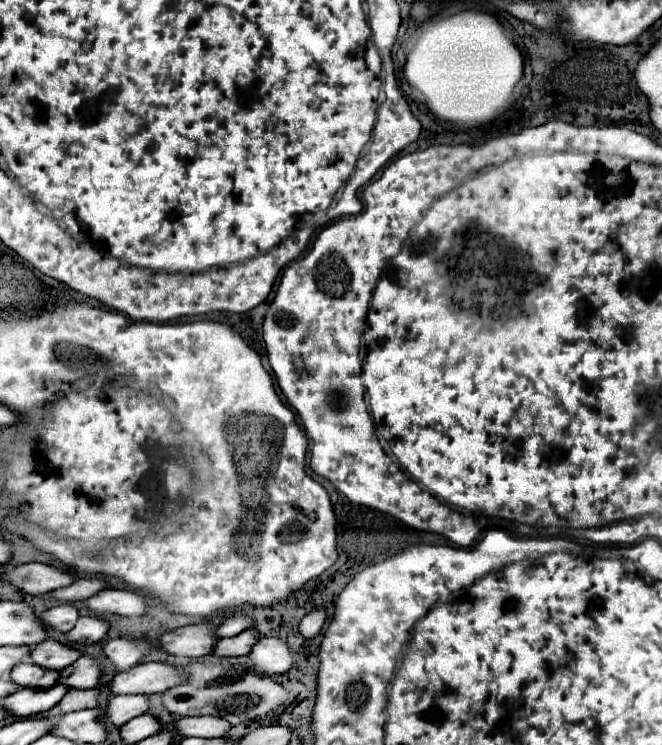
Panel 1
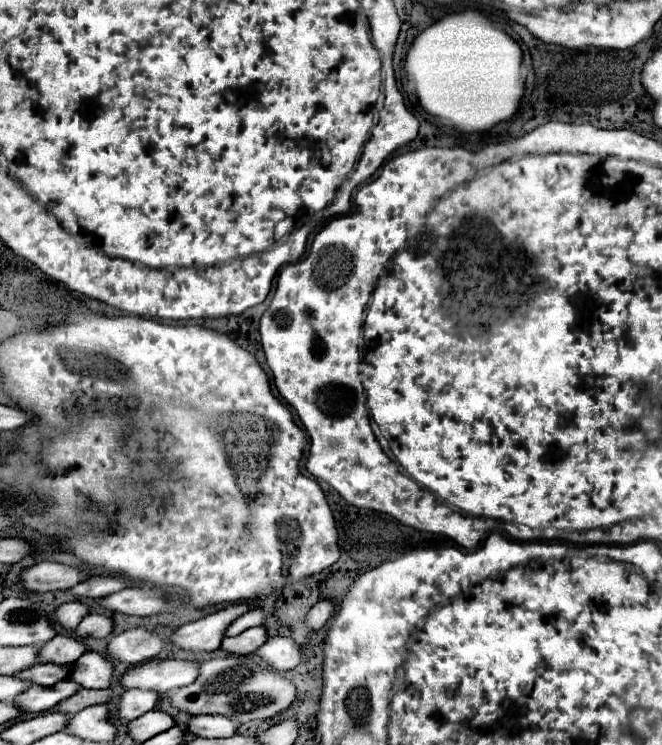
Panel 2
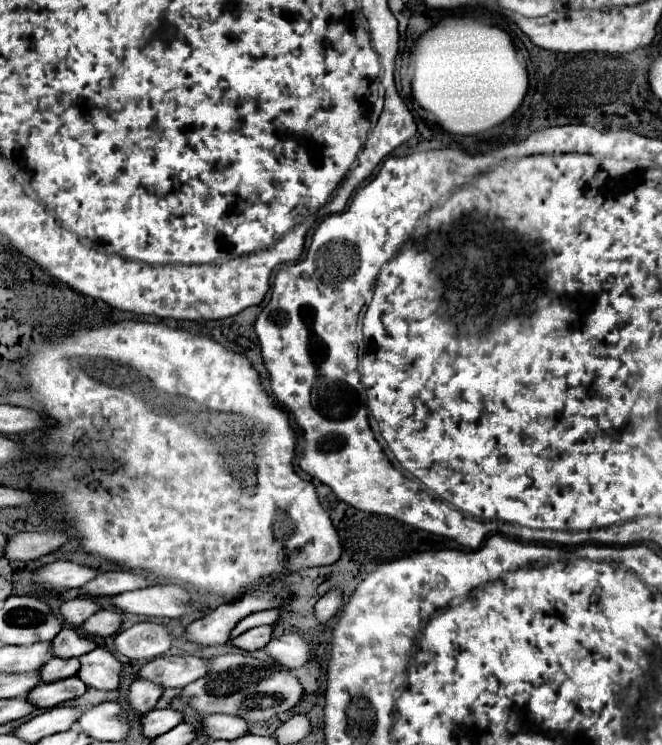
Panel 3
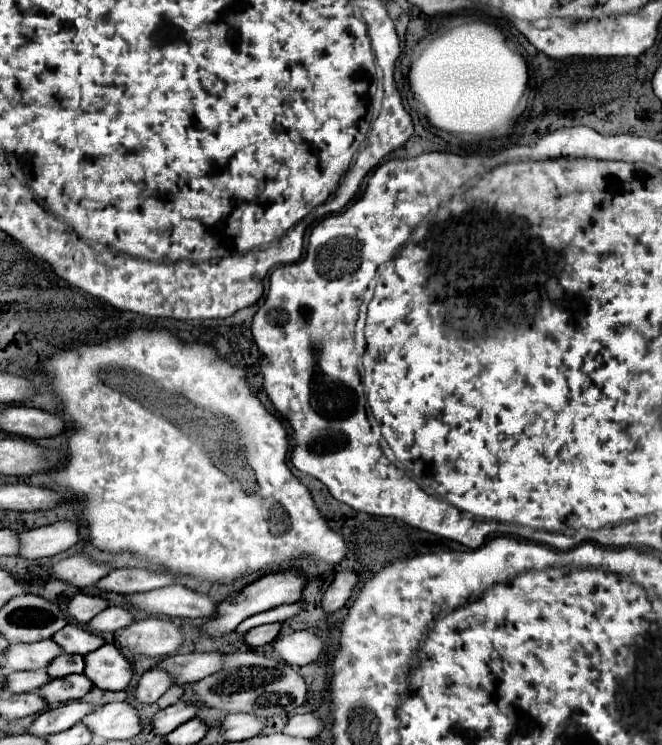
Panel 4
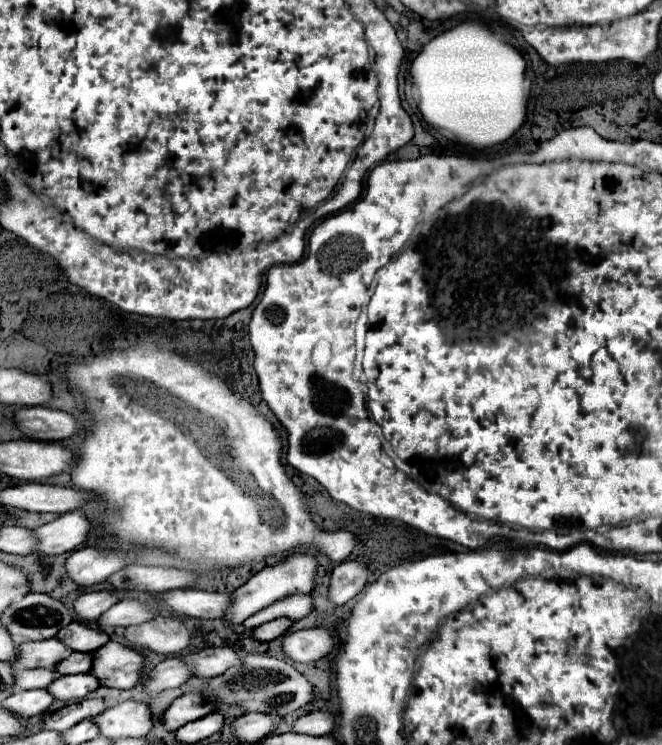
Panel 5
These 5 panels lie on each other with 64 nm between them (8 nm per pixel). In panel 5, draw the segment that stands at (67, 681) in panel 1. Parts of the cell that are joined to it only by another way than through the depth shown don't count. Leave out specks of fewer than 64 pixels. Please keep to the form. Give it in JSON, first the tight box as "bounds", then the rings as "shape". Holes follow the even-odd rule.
{"bounds":[90,642,142,690],"shape":[[[108,642],[94,652],[94,666],[90,668],[90,674],[94,674],[106,688],[130,690],[142,674],[142,664],[142,654],[124,644]]]}

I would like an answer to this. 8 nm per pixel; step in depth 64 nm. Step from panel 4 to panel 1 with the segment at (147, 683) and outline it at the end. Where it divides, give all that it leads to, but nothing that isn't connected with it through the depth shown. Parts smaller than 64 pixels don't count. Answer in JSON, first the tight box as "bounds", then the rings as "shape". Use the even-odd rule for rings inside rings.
{"bounds":[106,694,148,726],"shape":[[[128,694],[128,696],[114,696],[108,700],[106,706],[106,718],[114,726],[122,726],[134,716],[140,716],[148,710],[146,696],[140,694]]]}

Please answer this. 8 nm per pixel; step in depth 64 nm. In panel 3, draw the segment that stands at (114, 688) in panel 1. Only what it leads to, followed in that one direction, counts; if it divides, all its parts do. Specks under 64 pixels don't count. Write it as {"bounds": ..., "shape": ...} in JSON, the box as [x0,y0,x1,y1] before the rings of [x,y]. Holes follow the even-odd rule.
{"bounds":[136,656,208,688],"shape":[[[196,656],[154,658],[136,672],[136,680],[150,680],[162,688],[184,688],[206,674],[208,660]]]}

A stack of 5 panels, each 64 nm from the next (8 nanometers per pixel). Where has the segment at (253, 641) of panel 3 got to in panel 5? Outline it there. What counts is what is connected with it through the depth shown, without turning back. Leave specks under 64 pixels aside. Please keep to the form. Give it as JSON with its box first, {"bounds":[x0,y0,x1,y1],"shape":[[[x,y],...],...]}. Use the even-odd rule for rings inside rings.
{"bounds":[252,618,292,642],"shape":[[[276,618],[272,622],[266,622],[258,628],[254,628],[252,638],[258,642],[270,642],[270,640],[282,636],[290,628],[290,624],[292,624],[292,620],[288,620],[288,618]]]}

